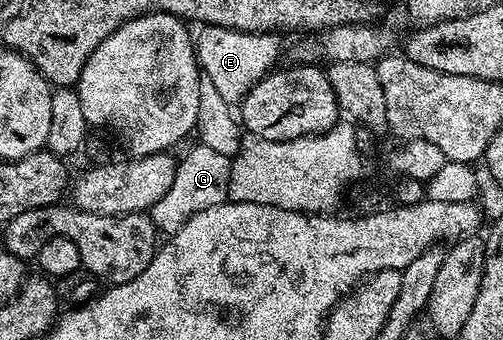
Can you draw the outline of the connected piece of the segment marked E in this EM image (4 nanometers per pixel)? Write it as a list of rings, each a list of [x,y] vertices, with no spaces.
[[[202,26],[196,34],[194,47],[202,74],[214,84],[223,101],[240,104],[253,83],[274,68],[281,51],[280,36],[276,32],[230,31],[226,27]]]

